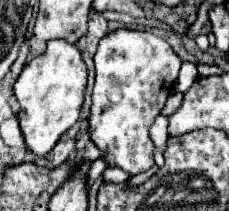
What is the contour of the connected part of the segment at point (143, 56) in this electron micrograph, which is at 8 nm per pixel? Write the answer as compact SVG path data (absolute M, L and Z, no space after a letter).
M119 28L99 42L95 54L97 76L93 86L89 130L95 146L107 152L105 160L109 166L119 166L129 174L139 174L153 166L155 146L149 138L149 126L165 106L179 68L179 56L163 38L151 32Z

